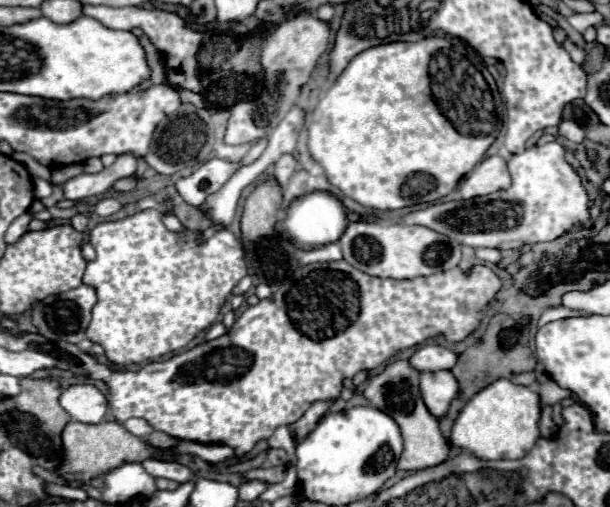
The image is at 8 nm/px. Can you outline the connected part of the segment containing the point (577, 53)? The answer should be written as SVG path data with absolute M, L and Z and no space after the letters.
M568 37L564 39L564 43L562 43L562 47L570 53L570 57L572 57L572 61L574 63L578 63L578 65L582 65L584 63L584 49L582 47L578 47L578 45L574 45Z

